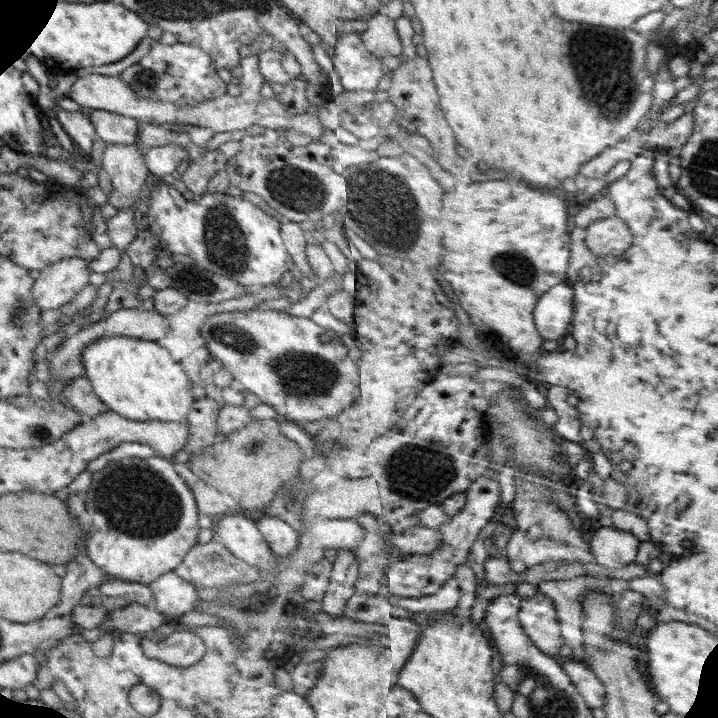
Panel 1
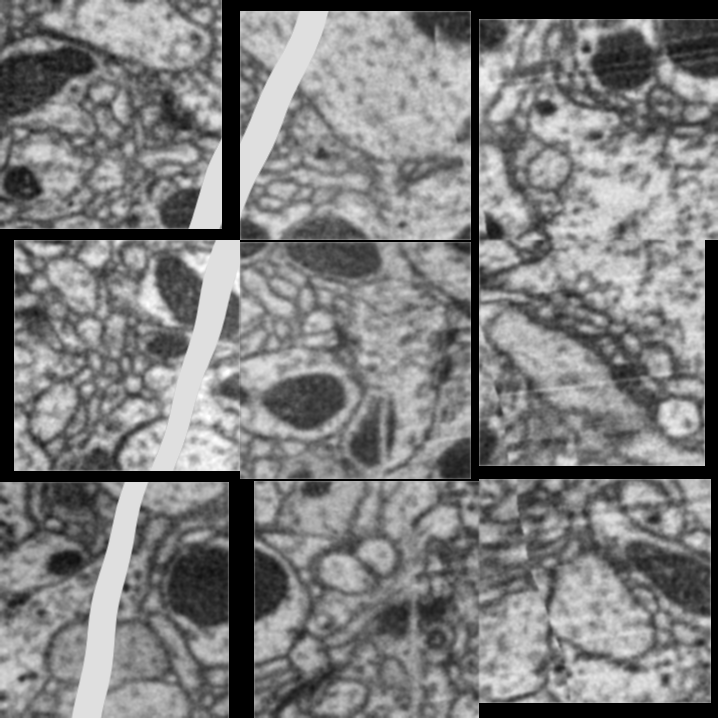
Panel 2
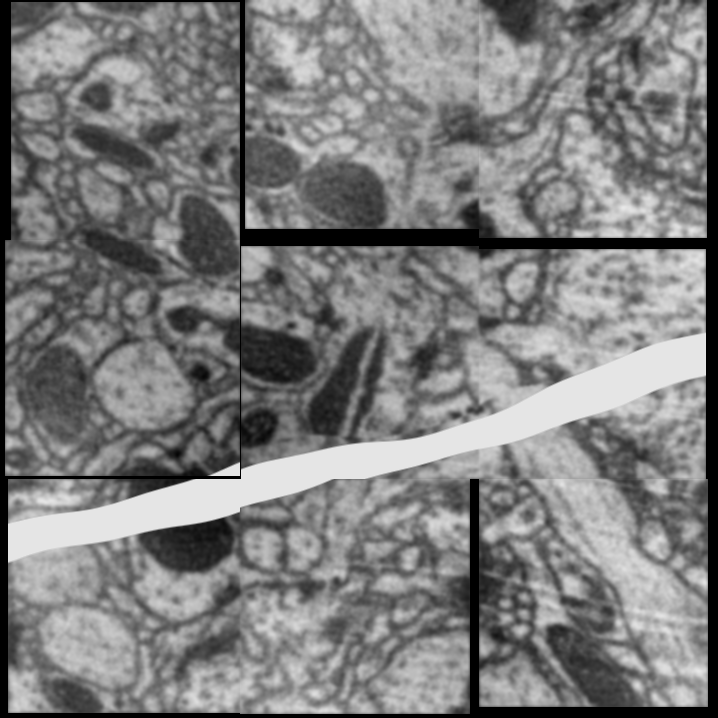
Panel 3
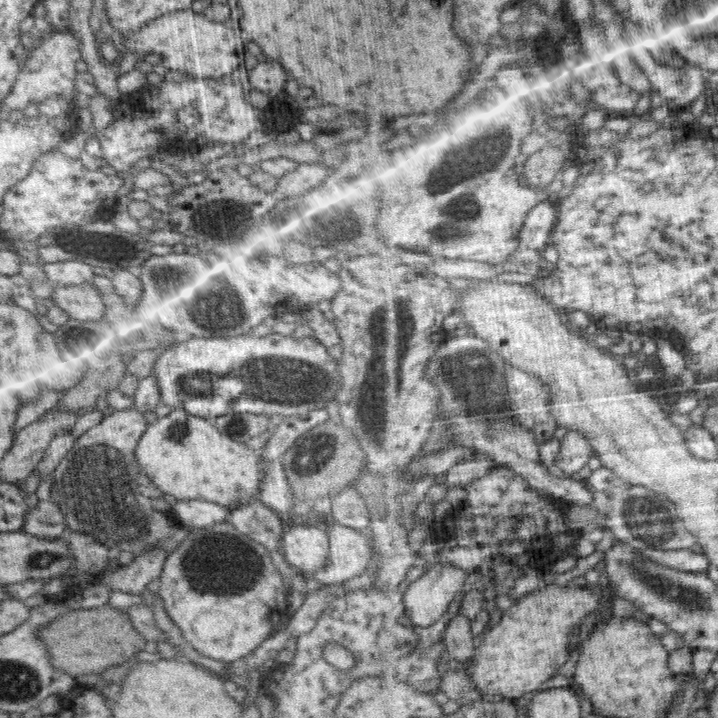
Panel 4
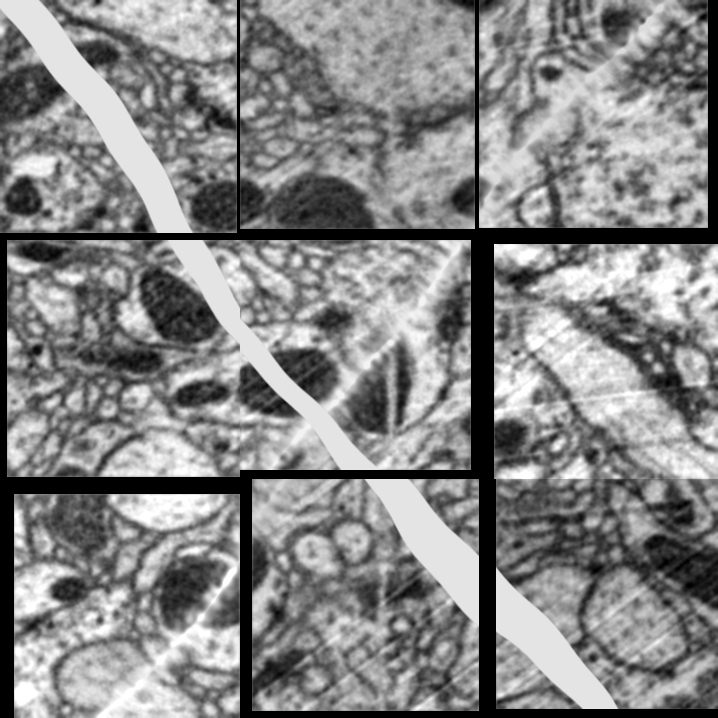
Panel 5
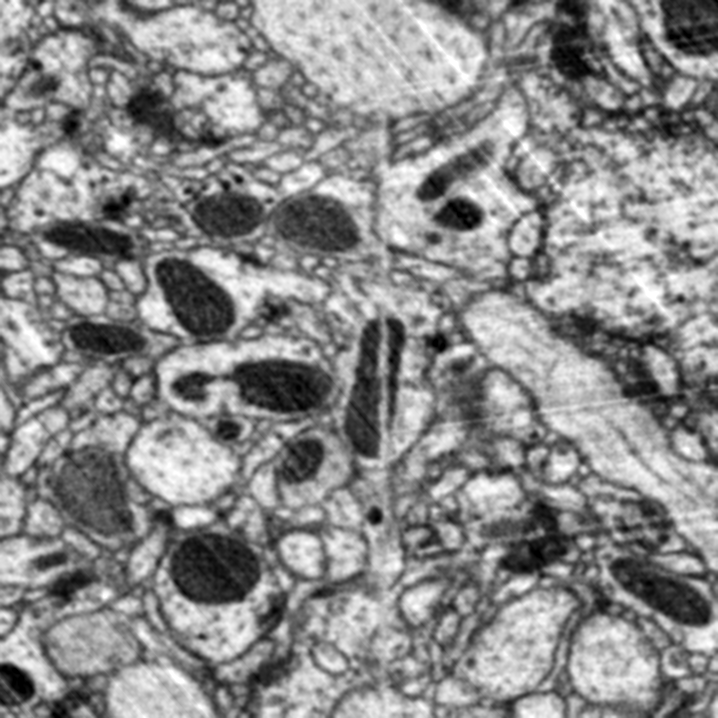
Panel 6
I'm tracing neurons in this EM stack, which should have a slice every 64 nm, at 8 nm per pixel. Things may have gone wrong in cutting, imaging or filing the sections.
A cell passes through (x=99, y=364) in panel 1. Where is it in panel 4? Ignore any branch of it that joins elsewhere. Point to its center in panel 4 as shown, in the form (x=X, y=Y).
(x=187, y=456)

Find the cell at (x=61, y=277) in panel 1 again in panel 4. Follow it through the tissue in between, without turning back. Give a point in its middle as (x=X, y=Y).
(x=31, y=443)

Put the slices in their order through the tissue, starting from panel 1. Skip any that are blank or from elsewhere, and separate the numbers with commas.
1, 2, 5, 3, 6, 4

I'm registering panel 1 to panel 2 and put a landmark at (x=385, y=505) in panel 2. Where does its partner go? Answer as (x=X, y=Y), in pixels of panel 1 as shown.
(x=307, y=497)

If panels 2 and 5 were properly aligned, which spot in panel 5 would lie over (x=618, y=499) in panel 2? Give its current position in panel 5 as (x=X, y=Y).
(x=645, y=499)

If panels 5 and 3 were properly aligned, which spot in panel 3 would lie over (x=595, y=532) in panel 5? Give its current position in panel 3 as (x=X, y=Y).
(x=503, y=601)

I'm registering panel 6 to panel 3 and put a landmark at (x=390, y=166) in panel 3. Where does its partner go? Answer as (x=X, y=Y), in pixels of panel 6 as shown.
(x=354, y=190)

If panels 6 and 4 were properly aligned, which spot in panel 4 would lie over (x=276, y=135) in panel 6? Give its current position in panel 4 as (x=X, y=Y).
(x=268, y=139)

